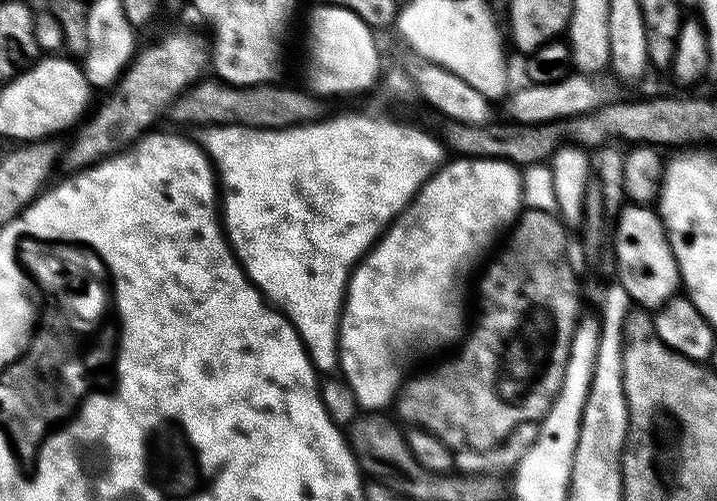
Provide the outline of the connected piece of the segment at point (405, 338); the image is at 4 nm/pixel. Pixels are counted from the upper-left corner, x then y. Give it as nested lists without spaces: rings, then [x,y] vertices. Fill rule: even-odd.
[[[479,158],[453,161],[449,168],[441,167],[435,173],[437,176],[414,196],[407,211],[379,237],[375,247],[357,263],[348,277],[338,337],[340,360],[343,375],[361,409],[387,409],[387,404],[389,407],[397,399],[406,380],[404,367],[415,358],[416,352],[448,348],[465,335],[464,291],[468,288],[468,275],[479,262],[480,255],[495,242],[496,235],[504,227],[515,225],[521,215],[522,172],[517,165],[506,160]]]

